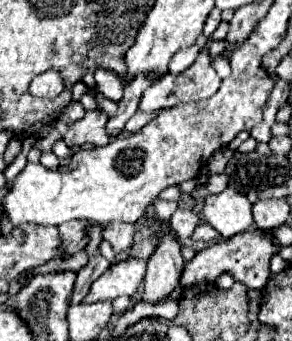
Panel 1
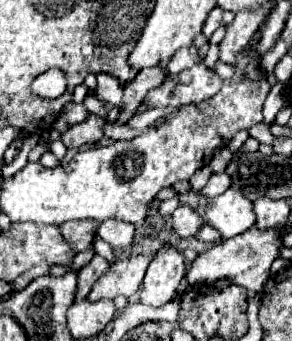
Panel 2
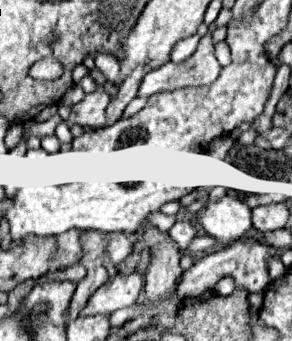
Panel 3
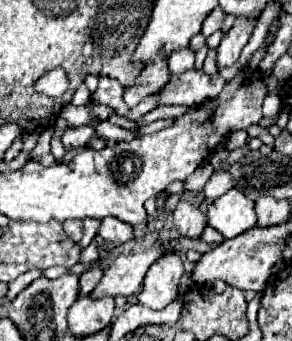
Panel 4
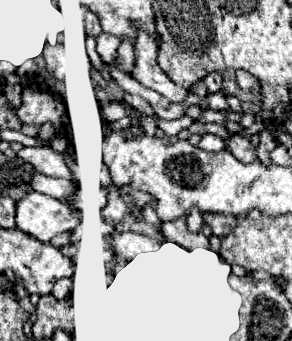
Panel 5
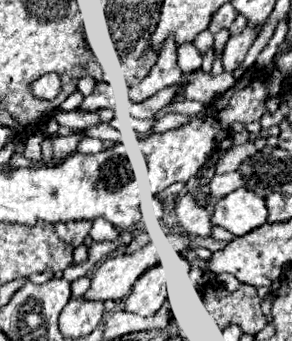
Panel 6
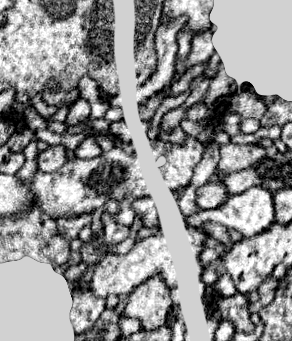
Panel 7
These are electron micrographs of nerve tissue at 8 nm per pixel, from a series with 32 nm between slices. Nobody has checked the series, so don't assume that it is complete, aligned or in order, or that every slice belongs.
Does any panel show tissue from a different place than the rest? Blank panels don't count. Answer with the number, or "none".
none

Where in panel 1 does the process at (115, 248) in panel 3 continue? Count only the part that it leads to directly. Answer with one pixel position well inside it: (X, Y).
(121, 235)

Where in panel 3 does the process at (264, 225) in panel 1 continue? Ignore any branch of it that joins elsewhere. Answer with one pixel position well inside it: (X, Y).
(270, 217)

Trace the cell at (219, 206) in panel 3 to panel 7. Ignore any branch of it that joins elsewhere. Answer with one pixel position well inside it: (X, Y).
(252, 213)

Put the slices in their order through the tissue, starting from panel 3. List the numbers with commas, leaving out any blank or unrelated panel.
3, 1, 2, 4, 6, 5, 7

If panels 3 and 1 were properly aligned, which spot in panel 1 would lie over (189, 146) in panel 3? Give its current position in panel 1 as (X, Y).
(188, 163)

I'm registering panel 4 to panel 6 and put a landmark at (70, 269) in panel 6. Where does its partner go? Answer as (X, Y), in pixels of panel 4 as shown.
(81, 265)

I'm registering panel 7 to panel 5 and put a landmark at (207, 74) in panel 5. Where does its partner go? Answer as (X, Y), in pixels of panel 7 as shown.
(93, 79)

